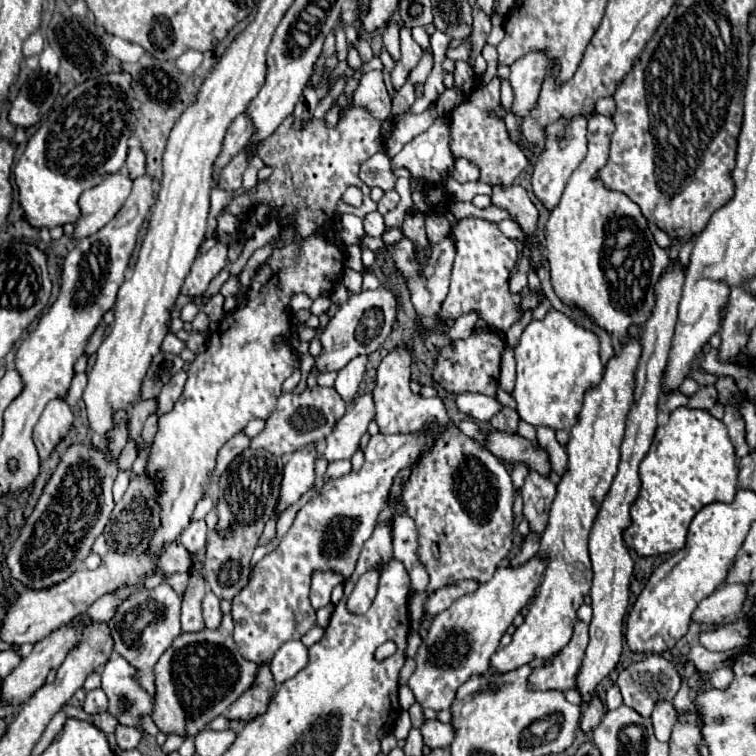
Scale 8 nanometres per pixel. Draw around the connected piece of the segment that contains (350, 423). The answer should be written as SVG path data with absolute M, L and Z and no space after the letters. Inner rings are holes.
M371 393L359 395L353 399L353 405L347 409L345 417L339 419L333 433L325 439L323 457L327 461L351 459L359 449L359 439L367 431L367 425L375 417L375 401Z

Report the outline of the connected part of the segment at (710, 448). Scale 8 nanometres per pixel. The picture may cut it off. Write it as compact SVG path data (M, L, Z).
M677 407L671 411L667 425L661 425L655 433L655 453L647 455L639 465L639 479L641 491L635 503L631 505L631 525L623 531L623 539L627 547L635 549L637 555L661 555L661 553L675 553L685 545L687 529L695 513L705 507L707 503L723 501L731 503L737 493L737 461L735 461L735 447L729 439L727 427L723 421L715 419L709 411L703 409L689 409Z

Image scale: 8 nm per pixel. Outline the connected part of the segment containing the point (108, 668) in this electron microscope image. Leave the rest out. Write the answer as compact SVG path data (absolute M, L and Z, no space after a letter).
M113 653L103 667L101 687L109 699L107 713L113 715L119 725L143 731L141 719L153 715L153 699L139 687L135 667L121 655Z

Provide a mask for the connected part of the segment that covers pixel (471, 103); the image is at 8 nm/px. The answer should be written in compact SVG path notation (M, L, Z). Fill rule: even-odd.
M493 77L487 85L473 87L471 93L465 95L463 103L459 103L449 113L449 129L451 129L451 141L449 149L455 159L467 157L473 165L479 167L477 157L481 157L481 173L487 173L487 181L507 181L507 187L513 185L515 177L527 167L527 159L523 151L515 143L511 143L509 133L505 129L505 121L491 115L491 109L501 105L499 101L499 87L501 79Z

